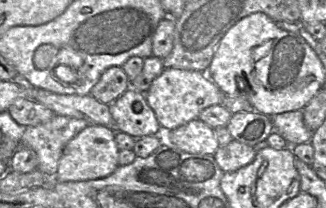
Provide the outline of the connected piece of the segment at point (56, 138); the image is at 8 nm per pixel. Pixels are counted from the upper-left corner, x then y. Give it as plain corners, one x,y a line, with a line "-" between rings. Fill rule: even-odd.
55,115
43,124
28,126
20,146
33,149
38,156
36,169
48,177
54,177
64,147
88,125
89,123
83,119

